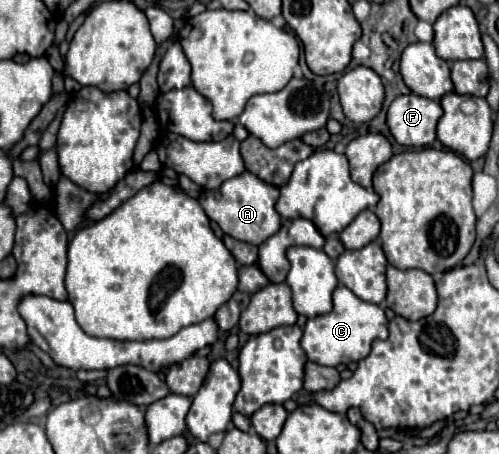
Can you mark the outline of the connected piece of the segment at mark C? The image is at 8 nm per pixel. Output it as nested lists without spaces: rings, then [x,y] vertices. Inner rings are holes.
[[[337,286],[333,292],[333,310],[329,314],[307,320],[307,326],[301,338],[301,348],[315,364],[339,366],[339,364],[363,360],[371,350],[371,342],[377,338],[379,340],[387,338],[387,318],[383,308],[379,304],[359,300],[345,286]]]

